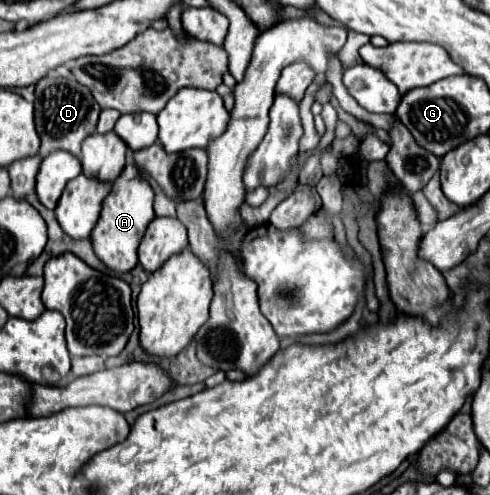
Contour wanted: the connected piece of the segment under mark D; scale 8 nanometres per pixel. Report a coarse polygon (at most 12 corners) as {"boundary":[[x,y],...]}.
{"boundary":[[74,79],[36,83],[40,155],[80,157],[100,105]]}

